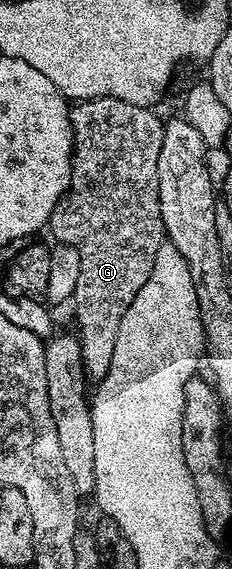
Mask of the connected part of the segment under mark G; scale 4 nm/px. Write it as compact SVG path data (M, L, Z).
M95 97L73 104L70 109L74 142L72 178L67 193L54 207L47 228L52 229L59 244L74 247L78 259L82 259L82 275L78 275L78 287L72 301L76 305L76 325L80 328L78 340L84 371L92 379L102 378L110 371L118 323L126 307L134 303L134 295L142 291L142 283L150 279L158 247L166 244L158 183L158 155L162 152L165 122L160 121L156 111L113 97Z

